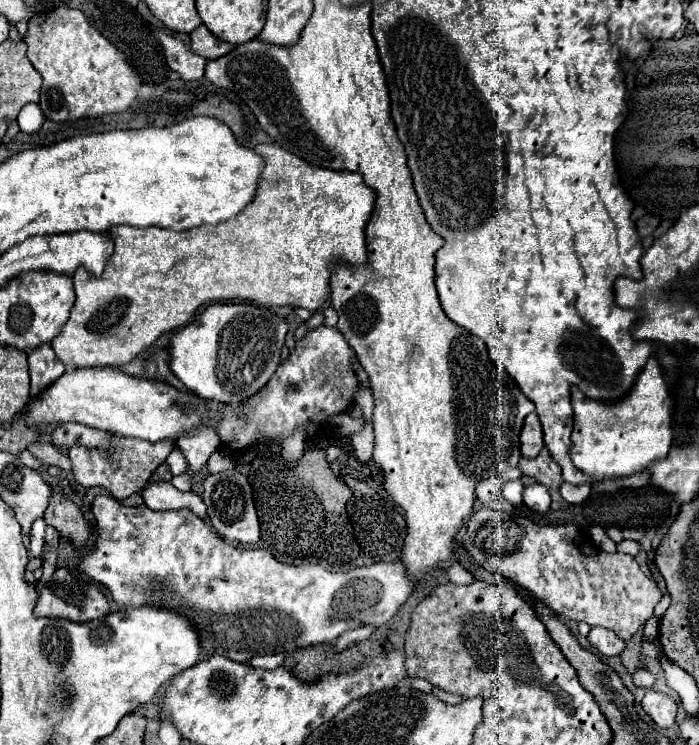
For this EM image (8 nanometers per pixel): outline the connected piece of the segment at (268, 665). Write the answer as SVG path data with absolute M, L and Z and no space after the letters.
M276 653L276 655L256 655L256 659L250 659L252 667L260 667L260 669L274 669L278 665L282 665L284 655Z

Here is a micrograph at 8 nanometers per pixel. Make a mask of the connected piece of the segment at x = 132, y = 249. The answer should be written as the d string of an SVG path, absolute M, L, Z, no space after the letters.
M278 143L256 145L254 151L264 159L256 199L252 199L252 205L244 207L232 223L192 227L182 233L158 227L134 229L128 225L108 229L116 251L104 269L104 277L94 279L88 271L76 271L76 275L72 275L76 303L68 323L64 323L60 335L50 343L64 365L120 367L148 349L162 333L186 325L198 307L214 301L248 299L258 305L292 305L316 311L330 299L328 263L332 259L344 259L354 265L366 261L364 225L374 209L376 193L362 183L358 173L314 167L282 149Z

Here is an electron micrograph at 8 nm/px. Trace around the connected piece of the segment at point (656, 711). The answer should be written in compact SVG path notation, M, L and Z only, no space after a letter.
M648 691L642 701L642 709L654 719L660 729L668 729L676 721L678 701L666 693Z

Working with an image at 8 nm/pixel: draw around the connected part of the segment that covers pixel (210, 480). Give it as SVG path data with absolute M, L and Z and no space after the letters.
M230 467L220 473L208 473L204 479L204 495L202 495L206 507L208 507L208 519L216 533L224 537L226 541L236 541L244 545L254 545L260 539L260 525L258 525L258 515L252 499L252 487L238 471L238 467Z

